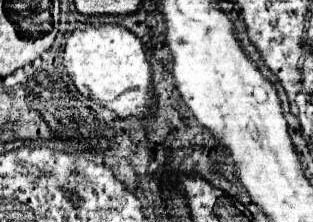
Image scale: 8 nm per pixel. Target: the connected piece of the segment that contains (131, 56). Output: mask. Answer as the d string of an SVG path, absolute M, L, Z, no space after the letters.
M80 24L84 28L76 28L64 48L64 68L72 78L78 92L104 108L114 110L120 118L136 116L142 118L146 110L154 104L152 96L152 72L150 64L144 56L142 42L120 24Z

